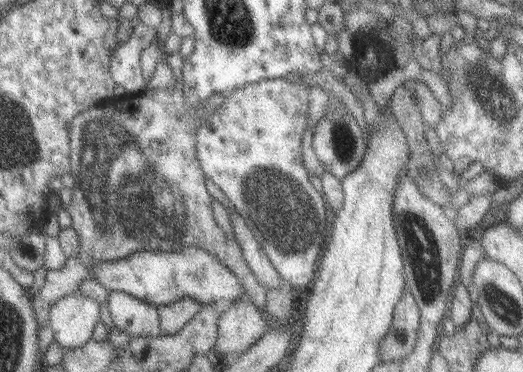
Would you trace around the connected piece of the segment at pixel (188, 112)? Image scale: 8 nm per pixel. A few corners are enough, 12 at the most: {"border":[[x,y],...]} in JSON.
{"border":[[172,87],[69,121],[78,253],[30,298],[37,351],[50,305],[95,262],[195,246],[257,307],[266,290],[213,221],[199,124]]}

